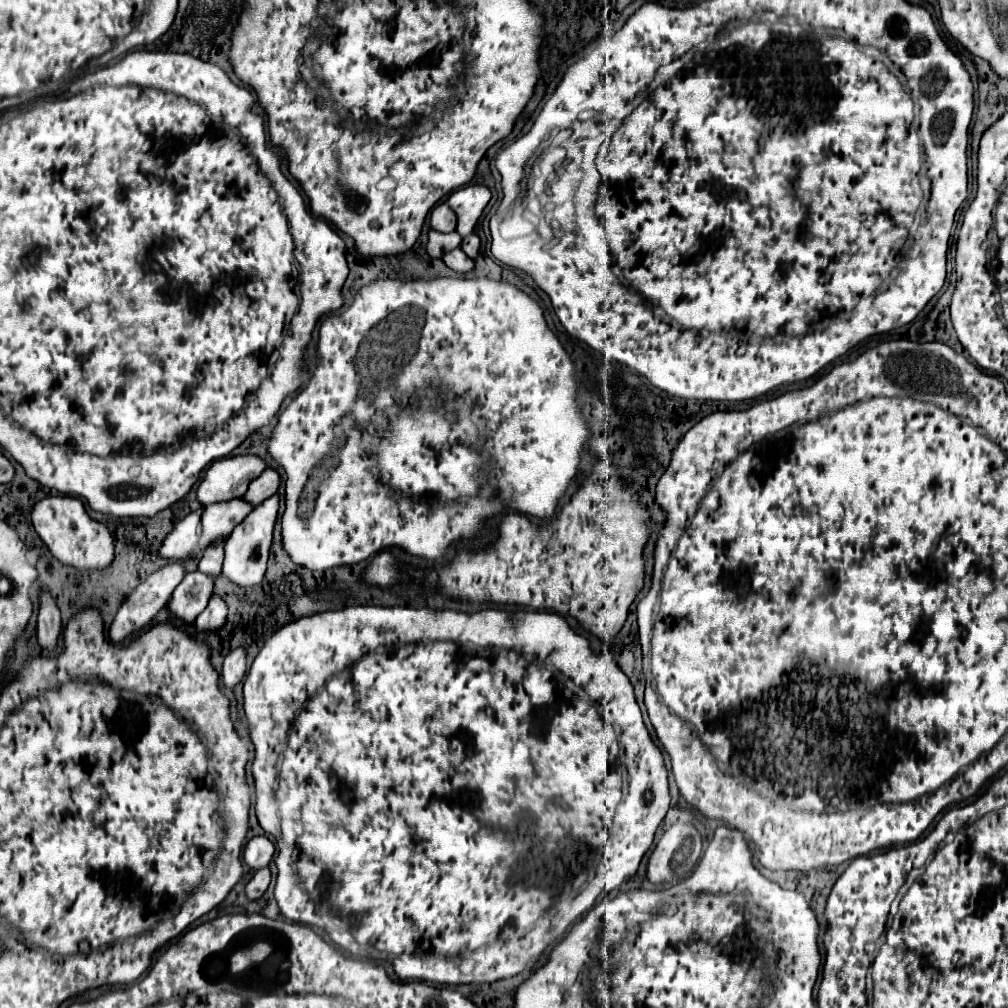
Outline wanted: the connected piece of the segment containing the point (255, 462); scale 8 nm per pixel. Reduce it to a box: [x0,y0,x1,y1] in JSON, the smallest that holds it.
[196,454,266,504]

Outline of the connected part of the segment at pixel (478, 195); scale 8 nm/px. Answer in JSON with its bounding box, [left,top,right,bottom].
[448,184,490,236]

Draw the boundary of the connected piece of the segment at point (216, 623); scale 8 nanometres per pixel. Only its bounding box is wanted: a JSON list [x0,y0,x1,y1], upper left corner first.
[196,596,228,632]

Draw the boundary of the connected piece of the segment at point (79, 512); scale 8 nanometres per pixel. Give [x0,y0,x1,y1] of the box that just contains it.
[32,496,114,570]

